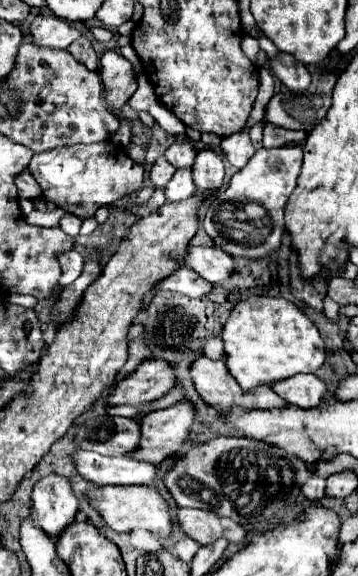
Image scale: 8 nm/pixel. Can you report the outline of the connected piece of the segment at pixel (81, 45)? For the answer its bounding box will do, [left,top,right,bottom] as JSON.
[71,35,97,71]

